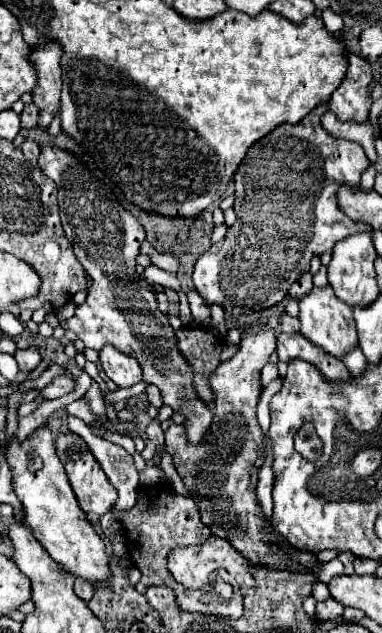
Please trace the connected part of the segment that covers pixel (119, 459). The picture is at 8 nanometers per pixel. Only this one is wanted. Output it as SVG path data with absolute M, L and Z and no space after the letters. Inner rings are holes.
M68 415L68 429L86 441L92 455L96 457L106 477L110 479L112 487L118 491L118 501L112 507L112 515L114 521L120 523L120 515L124 511L130 511L136 505L138 497L138 471L134 467L132 455L124 447L94 435L90 427L74 415Z

